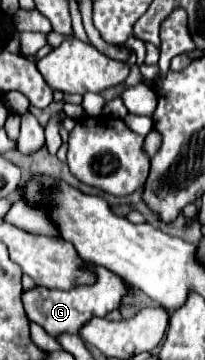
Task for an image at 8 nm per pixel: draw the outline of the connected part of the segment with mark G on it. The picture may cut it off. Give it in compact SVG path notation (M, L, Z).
M94 265L94 271L98 271L98 281L90 287L76 287L70 291L56 291L56 289L44 289L36 287L22 293L24 311L30 321L38 323L48 335L58 337L62 333L80 333L80 329L92 319L92 317L104 317L106 313L118 309L122 297L126 295L126 283L108 271L106 267Z

